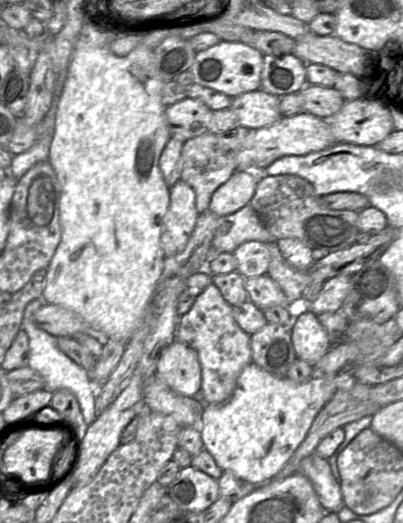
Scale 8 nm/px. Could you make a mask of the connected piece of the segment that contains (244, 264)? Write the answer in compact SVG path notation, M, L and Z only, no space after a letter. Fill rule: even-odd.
M258 241L245 242L238 246L233 254L237 260L236 271L244 278L267 274L270 264L268 243Z

